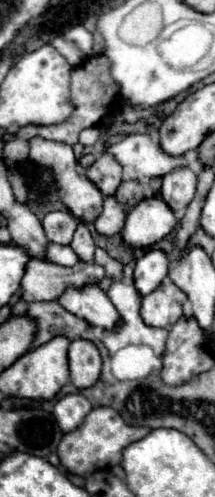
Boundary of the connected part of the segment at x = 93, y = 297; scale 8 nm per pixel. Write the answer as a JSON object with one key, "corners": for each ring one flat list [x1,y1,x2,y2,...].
{"corners":[[92,284,82,288,68,288,58,298,60,306,72,312,78,318,84,318,92,326,100,326,104,330,116,326,120,318,116,318,116,308,112,302,108,302,108,296,104,290]]}

